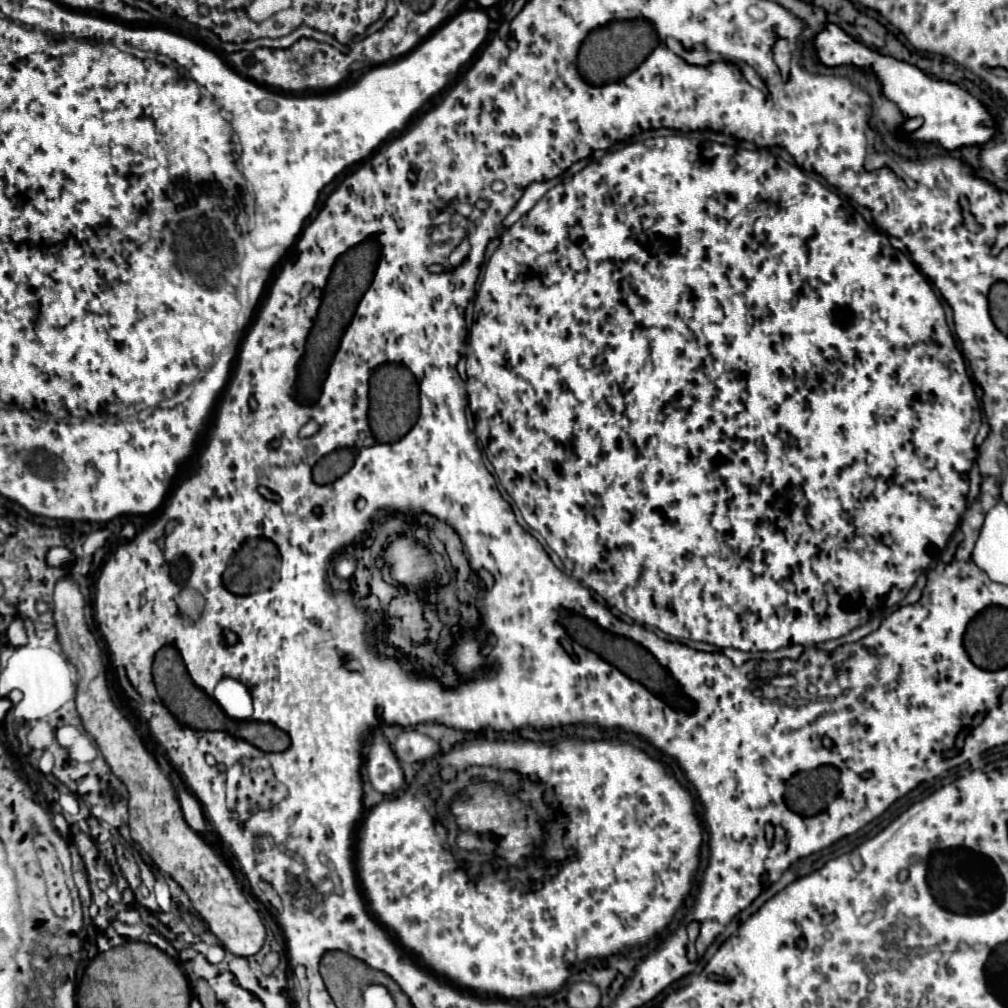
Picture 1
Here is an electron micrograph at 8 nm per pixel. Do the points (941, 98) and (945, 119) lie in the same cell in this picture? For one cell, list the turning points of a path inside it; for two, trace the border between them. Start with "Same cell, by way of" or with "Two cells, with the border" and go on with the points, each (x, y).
Same cell, by way of (945, 109)

